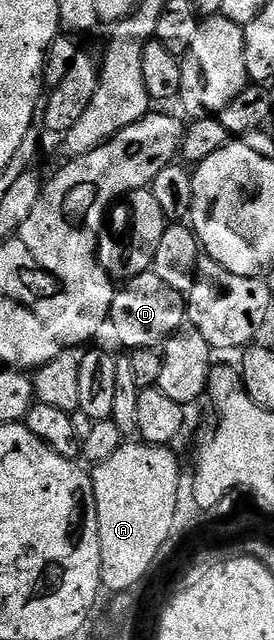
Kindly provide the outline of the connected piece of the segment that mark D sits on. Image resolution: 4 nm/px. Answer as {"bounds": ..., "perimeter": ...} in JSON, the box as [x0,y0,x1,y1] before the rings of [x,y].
{"bounds":[109,270,187,349],"perimeter":[[[150,270],[126,280],[116,290],[109,316],[109,327],[115,330],[119,343],[126,349],[154,347],[167,342],[174,331],[184,326],[187,317],[187,301],[184,292],[169,289],[161,277]]]}

